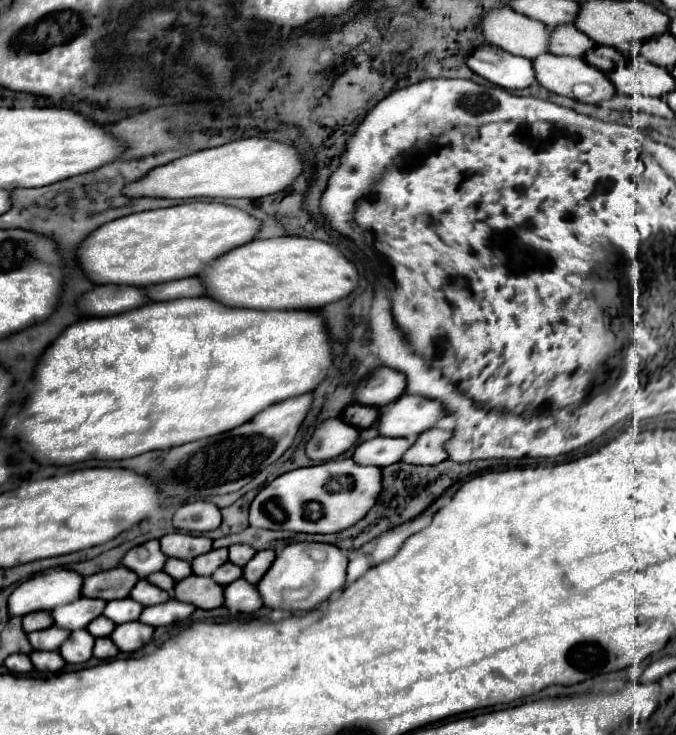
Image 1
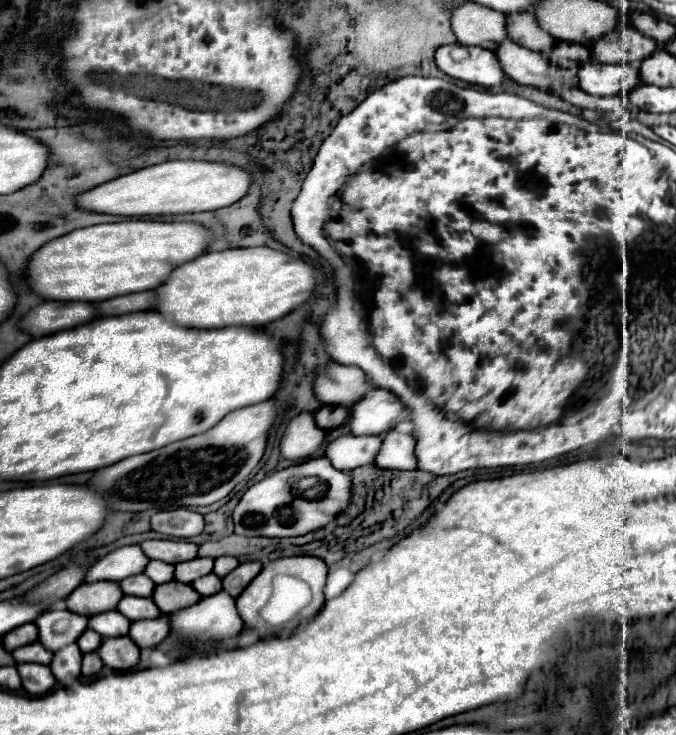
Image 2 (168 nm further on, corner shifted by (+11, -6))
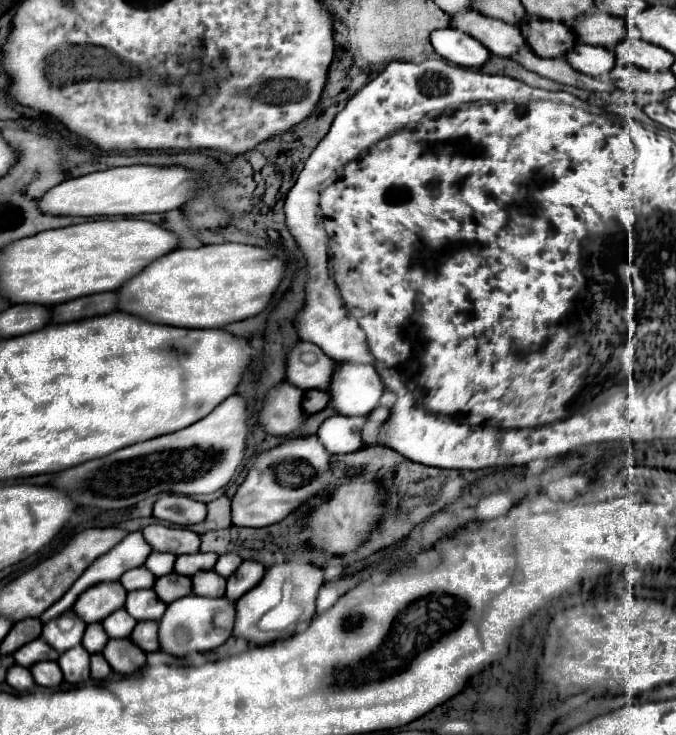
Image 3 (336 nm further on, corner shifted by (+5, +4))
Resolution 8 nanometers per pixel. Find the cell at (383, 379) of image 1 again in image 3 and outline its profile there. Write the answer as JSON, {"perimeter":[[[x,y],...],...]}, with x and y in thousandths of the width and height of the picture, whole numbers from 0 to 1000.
{"perimeter":[[[442,465],[425,487],[425,520],[442,525],[445,531],[487,528],[499,503],[501,493],[487,487],[460,465]]]}

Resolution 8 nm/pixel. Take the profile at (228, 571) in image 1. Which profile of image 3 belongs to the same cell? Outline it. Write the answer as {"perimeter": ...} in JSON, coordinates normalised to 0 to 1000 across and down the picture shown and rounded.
{"perimeter":[[[297,776],[286,786],[286,808],[300,811],[333,811],[333,786],[324,784],[318,776]]]}

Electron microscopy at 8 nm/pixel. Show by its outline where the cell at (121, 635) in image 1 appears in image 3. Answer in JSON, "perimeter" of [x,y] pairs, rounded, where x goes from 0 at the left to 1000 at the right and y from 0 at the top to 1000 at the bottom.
{"perimeter":[[[164,868],[152,884],[164,909],[176,917],[197,917],[214,906],[214,887],[194,868]]]}

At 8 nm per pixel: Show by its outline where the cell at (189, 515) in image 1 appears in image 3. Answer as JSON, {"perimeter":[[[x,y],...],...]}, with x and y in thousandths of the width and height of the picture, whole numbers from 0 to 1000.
{"perimeter":[[[238,672],[226,688],[226,702],[262,716],[280,716],[280,713],[294,713],[303,707],[306,688],[277,675]]]}

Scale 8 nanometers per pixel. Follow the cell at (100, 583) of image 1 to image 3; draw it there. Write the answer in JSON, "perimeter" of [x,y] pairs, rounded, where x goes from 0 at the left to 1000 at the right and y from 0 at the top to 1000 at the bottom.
{"perimeter":[[[146,792],[129,800],[114,814],[108,830],[129,849],[149,846],[152,841],[158,841],[158,835],[182,827],[185,814],[188,814],[188,803],[179,797],[179,792]]]}

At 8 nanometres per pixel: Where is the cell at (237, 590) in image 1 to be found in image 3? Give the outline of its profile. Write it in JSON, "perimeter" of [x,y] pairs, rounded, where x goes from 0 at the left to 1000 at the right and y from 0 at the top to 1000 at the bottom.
{"perimeter":[[[280,808],[247,824],[235,846],[235,873],[238,882],[256,893],[274,893],[280,887],[303,887],[327,879],[345,860],[348,852],[348,819],[339,814],[306,814]]]}

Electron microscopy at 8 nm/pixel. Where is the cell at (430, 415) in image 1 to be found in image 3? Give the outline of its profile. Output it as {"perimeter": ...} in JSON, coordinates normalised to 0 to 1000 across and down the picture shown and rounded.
{"perimeter":[[[507,493],[507,503],[496,509],[496,520],[487,525],[490,552],[507,566],[546,566],[561,552],[567,533],[570,533],[570,522],[564,520],[555,501],[522,493]]]}

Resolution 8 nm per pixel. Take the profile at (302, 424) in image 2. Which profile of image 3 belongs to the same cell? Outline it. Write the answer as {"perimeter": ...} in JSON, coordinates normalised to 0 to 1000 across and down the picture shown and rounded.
{"perimeter":[[[419,520],[407,525],[392,544],[392,552],[383,563],[386,580],[416,596],[439,593],[451,577],[451,563],[445,555],[448,547],[448,531],[439,525]]]}

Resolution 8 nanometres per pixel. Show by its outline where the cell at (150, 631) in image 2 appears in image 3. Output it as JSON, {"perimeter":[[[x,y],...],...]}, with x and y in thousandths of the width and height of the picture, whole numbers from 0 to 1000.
{"perimeter":[[[212,844],[203,846],[194,868],[197,873],[212,884],[212,887],[226,887],[235,884],[235,846],[229,844]]]}

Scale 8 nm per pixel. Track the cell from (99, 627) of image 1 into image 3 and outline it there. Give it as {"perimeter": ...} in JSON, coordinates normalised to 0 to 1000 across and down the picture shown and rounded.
{"perimeter":[[[141,846],[141,849],[129,852],[126,865],[123,865],[123,879],[129,879],[132,890],[141,890],[141,887],[152,884],[152,879],[158,876],[158,871],[161,871],[158,860],[152,857],[152,852],[146,846]]]}

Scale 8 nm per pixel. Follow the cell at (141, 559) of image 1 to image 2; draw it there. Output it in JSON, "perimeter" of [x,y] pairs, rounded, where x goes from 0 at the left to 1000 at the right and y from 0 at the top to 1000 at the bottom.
{"perimeter":[[[179,743],[143,762],[126,784],[126,792],[149,792],[149,789],[167,789],[179,792],[188,784],[209,781],[214,770],[220,767],[220,759],[209,751],[209,743]]]}

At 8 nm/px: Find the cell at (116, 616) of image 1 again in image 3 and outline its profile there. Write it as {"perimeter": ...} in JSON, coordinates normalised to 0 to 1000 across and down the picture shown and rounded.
{"perimeter":[[[179,827],[179,830],[170,830],[167,835],[161,835],[149,849],[152,849],[152,854],[158,857],[161,868],[191,868],[191,863],[194,863],[194,857],[200,854],[203,844],[194,841],[194,838],[188,835],[188,830]]]}

